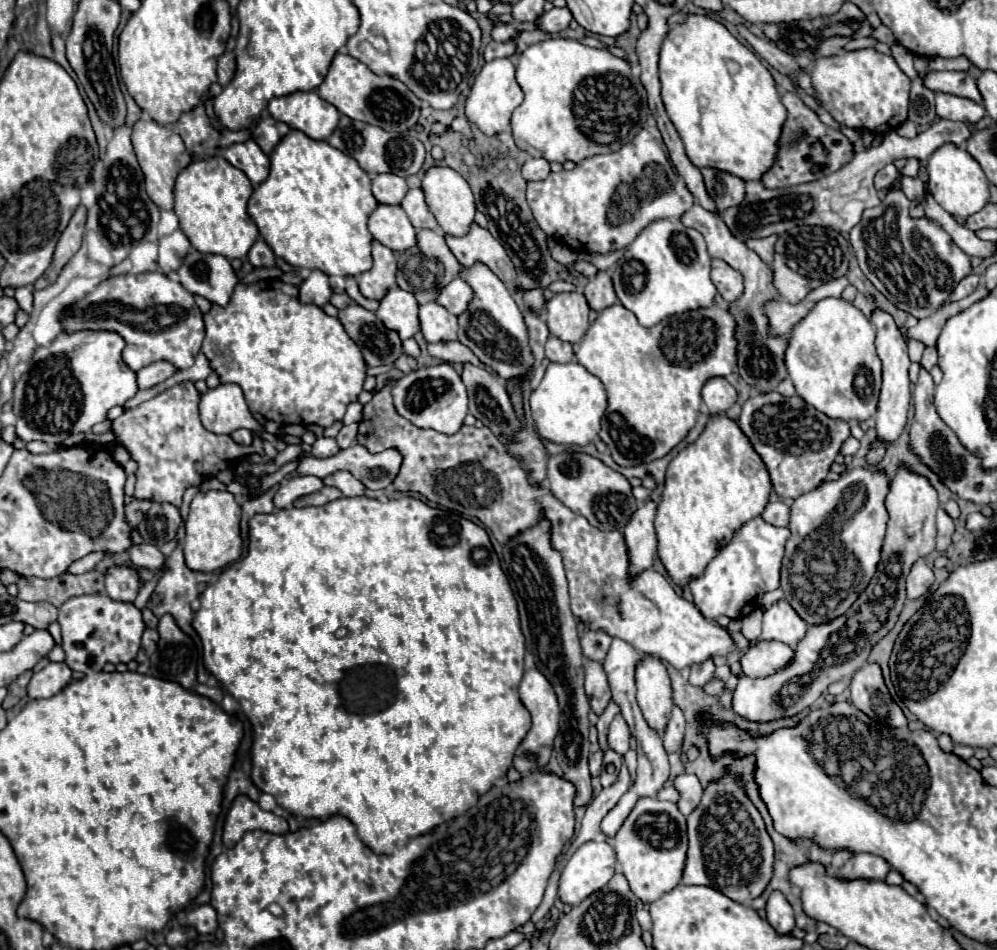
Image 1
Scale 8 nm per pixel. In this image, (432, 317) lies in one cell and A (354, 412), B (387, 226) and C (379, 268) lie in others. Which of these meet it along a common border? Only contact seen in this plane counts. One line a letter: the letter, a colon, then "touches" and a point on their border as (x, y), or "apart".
A: apart
B: apart
C: apart

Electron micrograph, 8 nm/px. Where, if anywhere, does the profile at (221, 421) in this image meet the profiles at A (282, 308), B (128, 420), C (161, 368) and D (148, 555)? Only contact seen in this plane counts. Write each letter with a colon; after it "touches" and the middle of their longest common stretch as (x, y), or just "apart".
A: touches (242, 392)
B: touches (202, 422)
C: apart
D: apart

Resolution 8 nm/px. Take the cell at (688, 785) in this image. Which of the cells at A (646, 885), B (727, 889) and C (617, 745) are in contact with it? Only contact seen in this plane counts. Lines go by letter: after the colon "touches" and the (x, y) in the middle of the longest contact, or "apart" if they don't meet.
A: touches (680, 811)
B: touches (698, 803)
C: apart

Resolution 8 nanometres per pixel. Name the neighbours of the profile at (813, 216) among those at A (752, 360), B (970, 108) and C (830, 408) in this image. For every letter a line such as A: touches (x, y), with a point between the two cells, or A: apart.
A: touches (730, 228)
B: touches (958, 121)
C: apart

